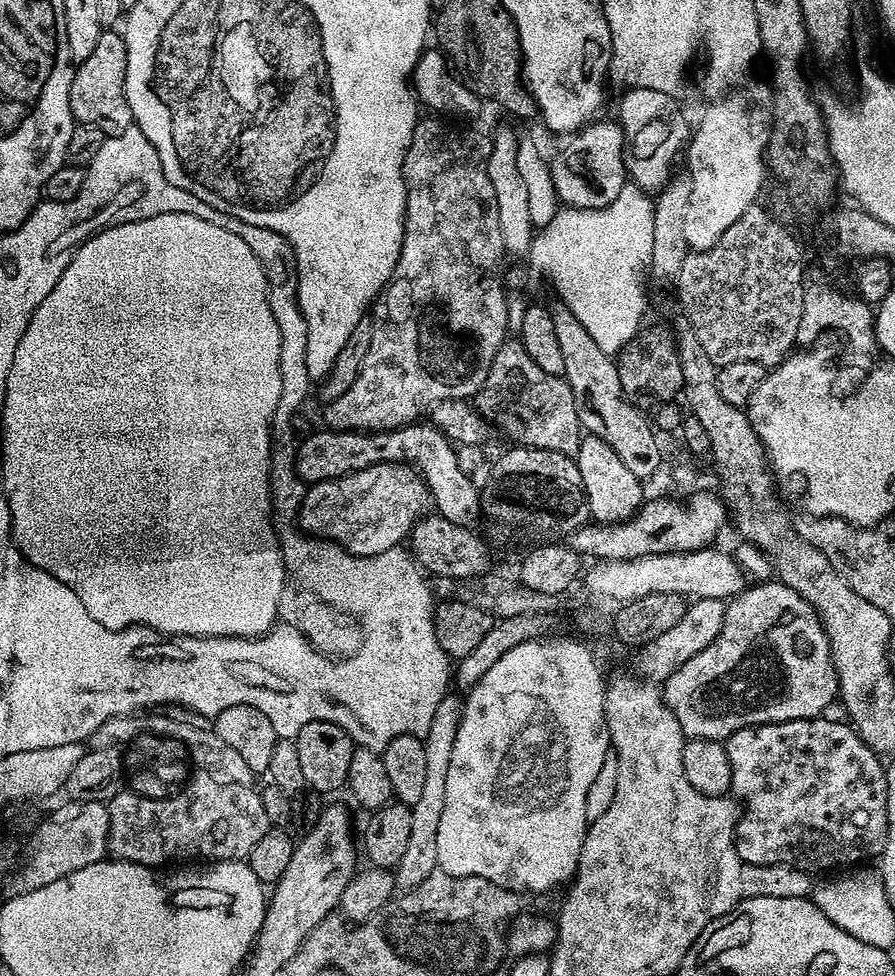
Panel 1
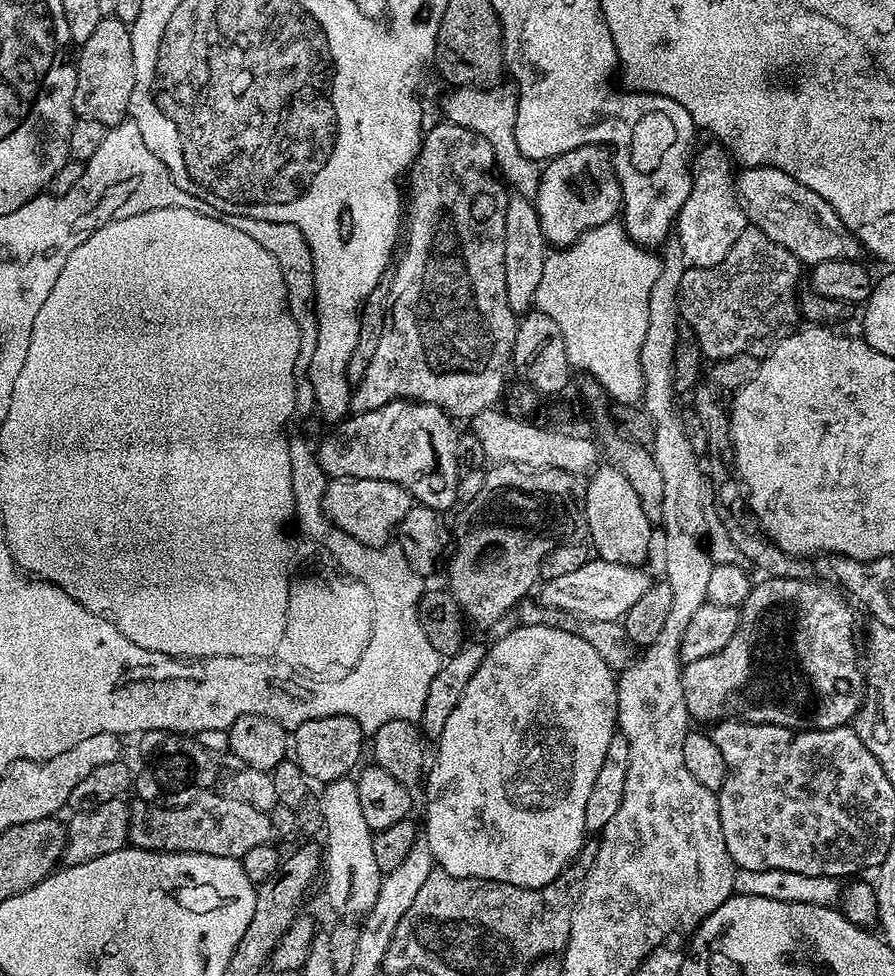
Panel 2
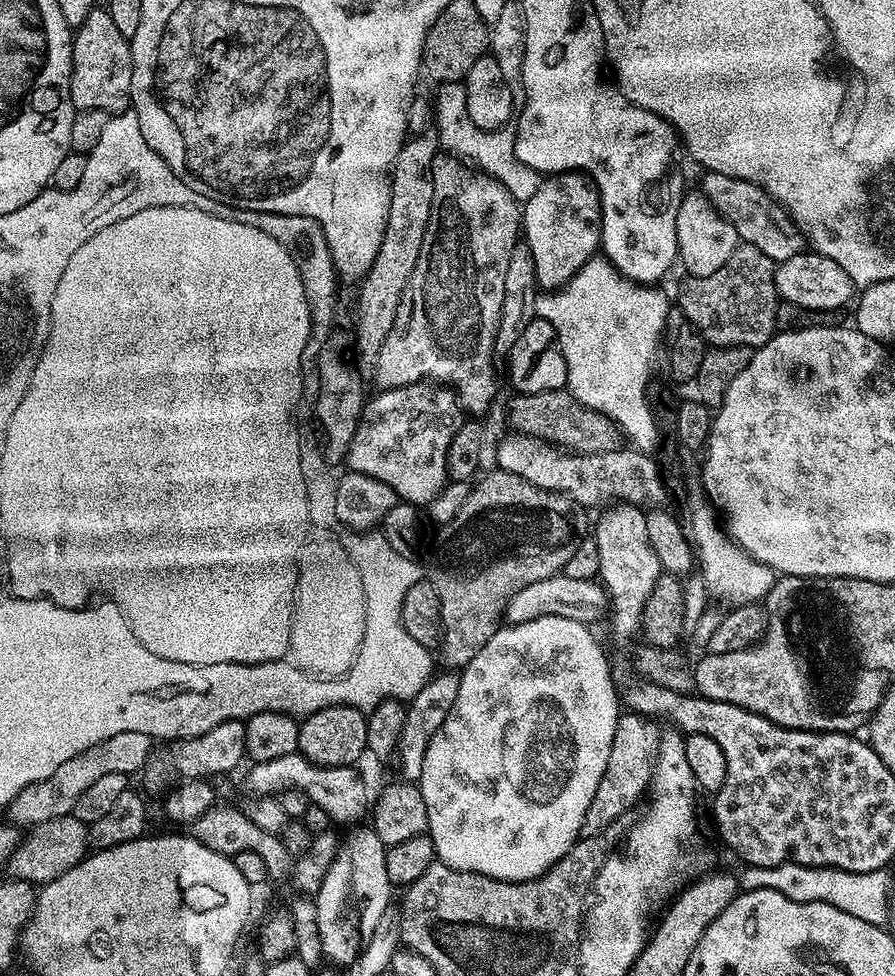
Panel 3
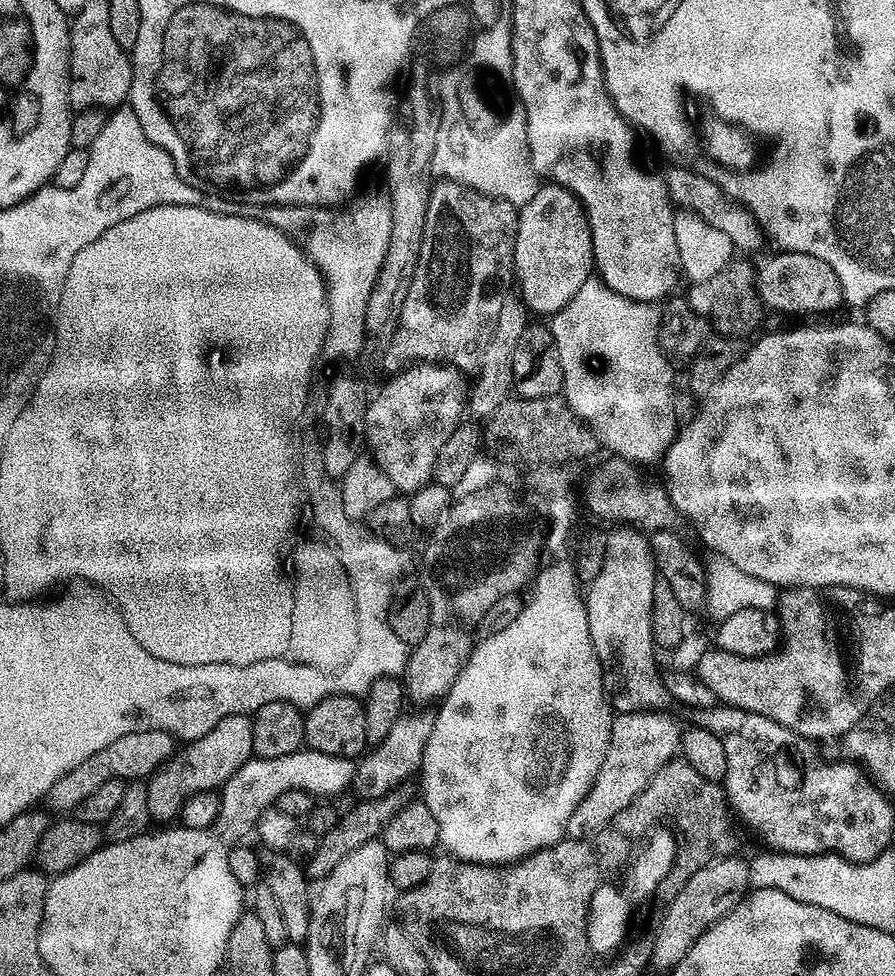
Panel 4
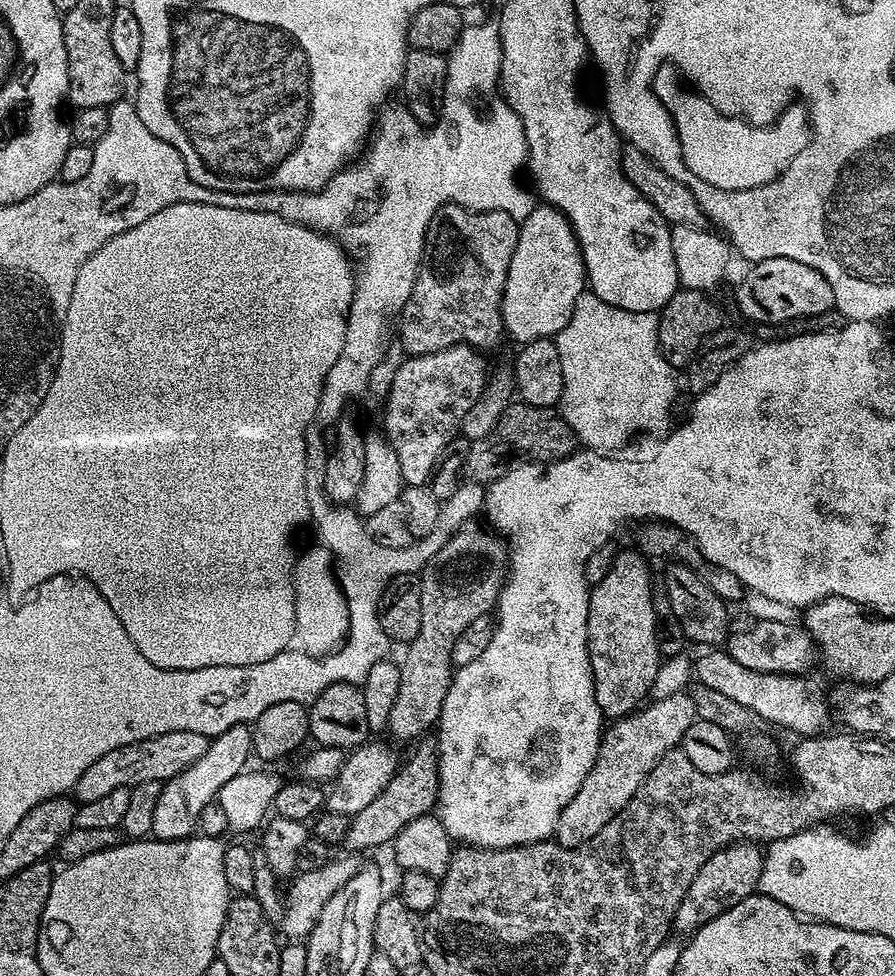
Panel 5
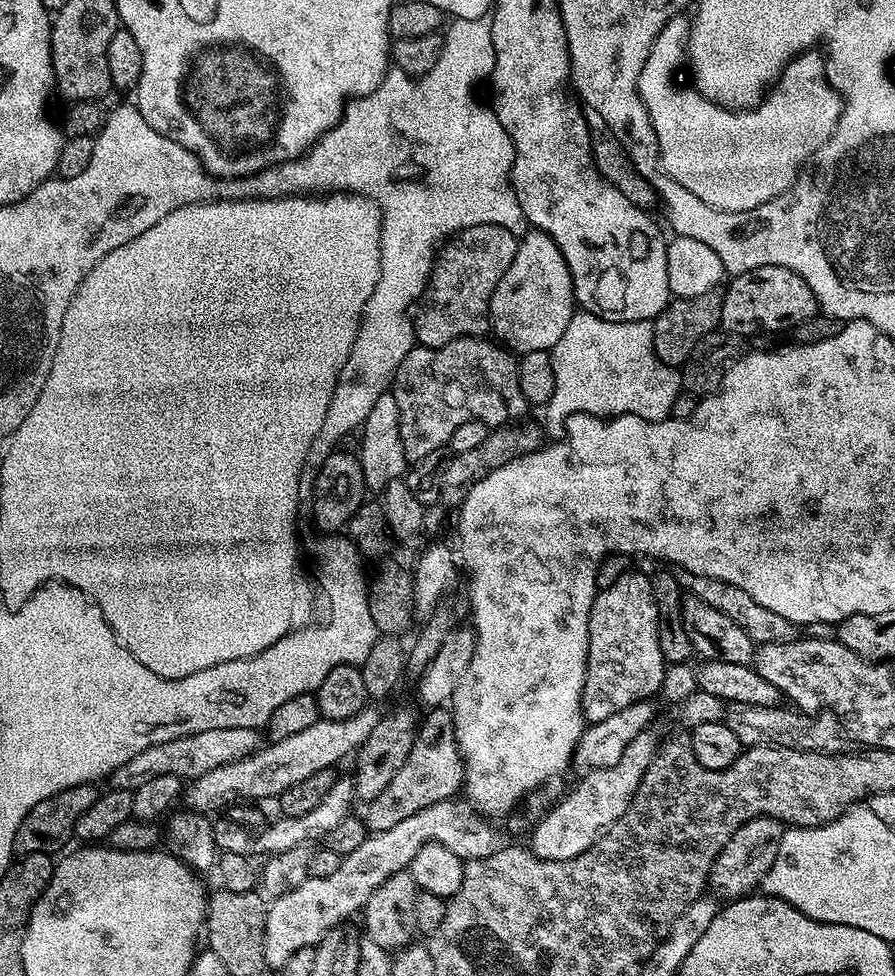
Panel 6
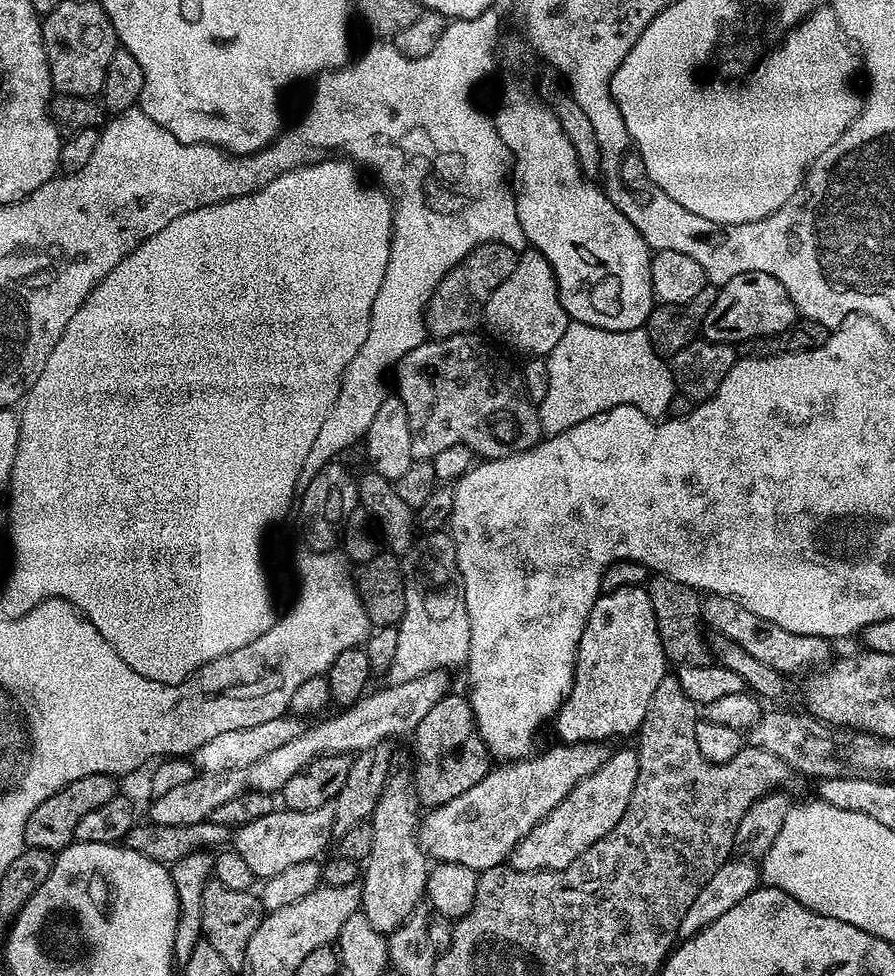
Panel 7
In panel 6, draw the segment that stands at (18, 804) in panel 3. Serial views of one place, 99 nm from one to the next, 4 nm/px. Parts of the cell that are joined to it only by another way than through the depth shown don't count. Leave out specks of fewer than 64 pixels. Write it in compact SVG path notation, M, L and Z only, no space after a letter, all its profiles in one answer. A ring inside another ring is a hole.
M231 728L230 730L202 730L202 734L190 734L182 738L174 738L170 742L158 742L158 746L150 746L136 754L110 777L111 787L135 790L148 779L158 778L159 775L176 775L184 782L197 780L202 774L210 774L223 764L241 760L251 756L261 747L261 733L254 728Z

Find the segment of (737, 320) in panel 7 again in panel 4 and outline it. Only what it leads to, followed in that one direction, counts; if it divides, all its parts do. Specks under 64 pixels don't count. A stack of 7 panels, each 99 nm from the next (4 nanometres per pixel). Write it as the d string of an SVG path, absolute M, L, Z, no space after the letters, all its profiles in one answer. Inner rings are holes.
M797 252L775 253L758 272L760 298L769 309L779 314L805 314L804 312L821 312L827 314L837 311L844 304L842 286L838 282L838 274L822 262L822 258L814 258L810 254Z

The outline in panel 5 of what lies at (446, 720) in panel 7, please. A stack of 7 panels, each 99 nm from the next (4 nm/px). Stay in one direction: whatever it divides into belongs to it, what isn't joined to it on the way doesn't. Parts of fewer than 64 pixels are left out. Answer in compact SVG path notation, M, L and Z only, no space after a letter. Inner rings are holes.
M424 743L415 745L416 753L401 763L394 778L386 782L386 790L382 790L382 794L378 794L378 798L374 798L374 802L370 802L366 810L358 810L358 814L349 819L343 843L349 853L361 854L367 848L391 845L406 822L414 822L414 818L427 816L437 807L440 795L440 758L435 743Z

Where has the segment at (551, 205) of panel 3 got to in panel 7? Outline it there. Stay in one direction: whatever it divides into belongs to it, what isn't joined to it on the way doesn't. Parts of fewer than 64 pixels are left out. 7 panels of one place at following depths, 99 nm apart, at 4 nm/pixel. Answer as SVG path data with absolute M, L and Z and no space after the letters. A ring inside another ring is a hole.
M528 250L517 259L510 278L490 294L482 320L498 339L525 352L525 357L547 358L552 353L562 334L566 334L570 318L560 301L554 270L541 252Z

